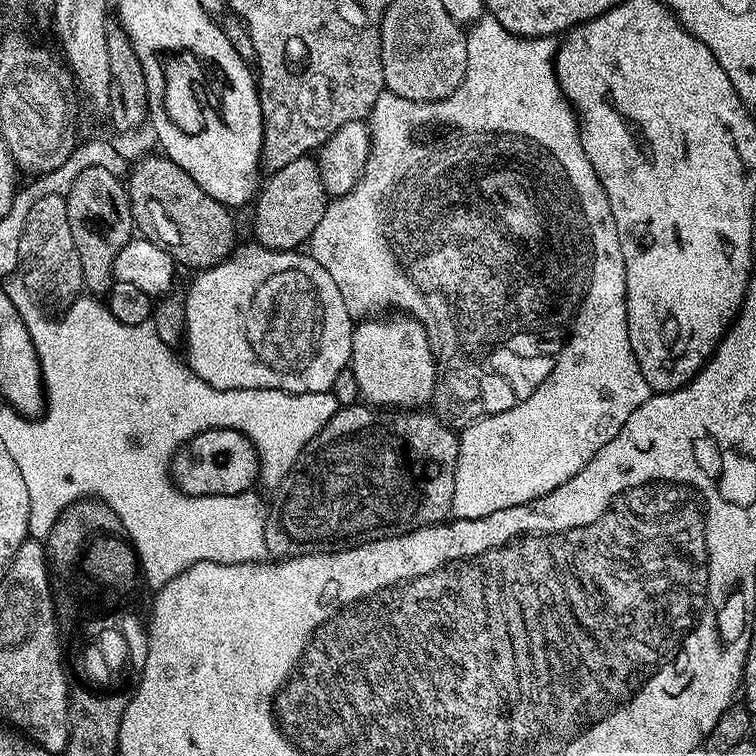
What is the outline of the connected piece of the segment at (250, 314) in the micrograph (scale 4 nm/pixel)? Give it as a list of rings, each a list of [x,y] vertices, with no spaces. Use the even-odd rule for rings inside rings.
[[[241,243],[233,248],[232,252],[219,264],[214,264],[203,269],[202,274],[196,274],[188,293],[183,293],[184,307],[188,309],[188,324],[184,327],[183,347],[188,347],[186,363],[198,378],[202,378],[210,386],[214,386],[220,392],[222,390],[250,390],[251,388],[265,388],[266,390],[278,390],[293,392],[298,395],[307,392],[331,392],[334,386],[334,378],[342,374],[344,368],[349,367],[352,358],[352,330],[354,318],[346,310],[346,302],[342,302],[342,293],[338,286],[334,286],[334,278],[318,266],[314,257],[300,250],[281,250],[267,248],[262,243]]]

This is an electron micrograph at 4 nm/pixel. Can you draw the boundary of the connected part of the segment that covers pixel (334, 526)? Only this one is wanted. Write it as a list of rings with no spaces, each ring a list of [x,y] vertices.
[[[364,402],[346,404],[336,409],[321,430],[298,454],[293,468],[286,474],[285,480],[275,489],[276,501],[270,504],[264,518],[264,537],[269,553],[276,558],[301,555],[300,540],[344,540],[345,545],[363,544],[366,540],[380,540],[384,536],[400,536],[403,532],[412,532],[424,528],[427,524],[439,524],[449,519],[453,511],[454,478],[460,461],[460,438],[443,420],[439,420],[431,410],[385,410],[380,406],[369,406]]]

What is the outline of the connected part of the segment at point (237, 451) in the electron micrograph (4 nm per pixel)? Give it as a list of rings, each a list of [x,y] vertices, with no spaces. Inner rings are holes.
[[[221,426],[200,432],[176,451],[172,481],[187,496],[237,496],[259,481],[259,470],[260,458],[247,434]]]

